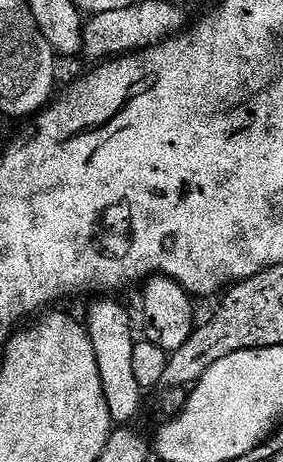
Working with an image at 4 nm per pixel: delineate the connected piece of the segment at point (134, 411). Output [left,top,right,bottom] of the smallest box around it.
[86,299,142,423]

